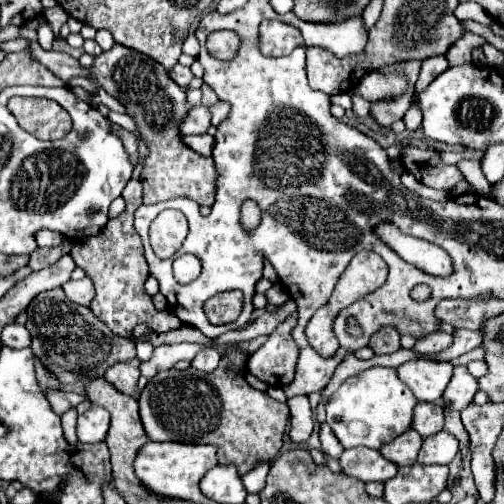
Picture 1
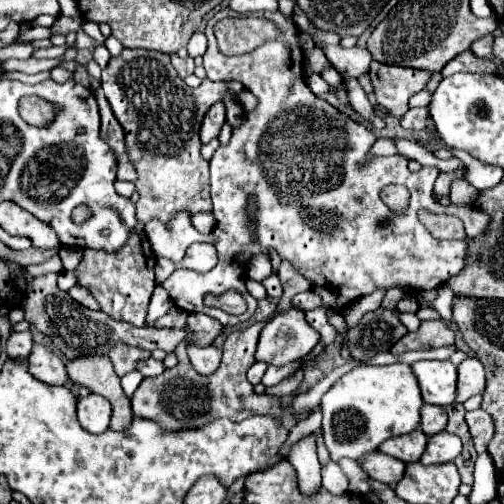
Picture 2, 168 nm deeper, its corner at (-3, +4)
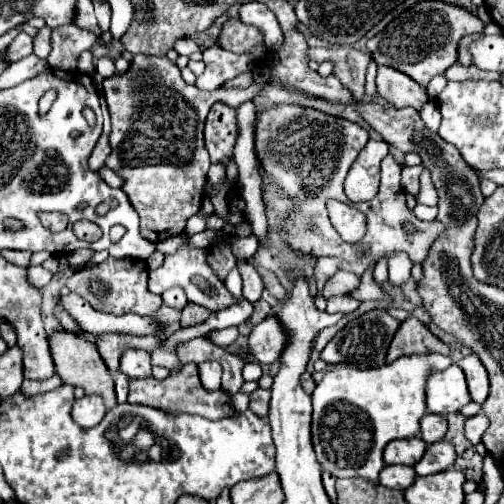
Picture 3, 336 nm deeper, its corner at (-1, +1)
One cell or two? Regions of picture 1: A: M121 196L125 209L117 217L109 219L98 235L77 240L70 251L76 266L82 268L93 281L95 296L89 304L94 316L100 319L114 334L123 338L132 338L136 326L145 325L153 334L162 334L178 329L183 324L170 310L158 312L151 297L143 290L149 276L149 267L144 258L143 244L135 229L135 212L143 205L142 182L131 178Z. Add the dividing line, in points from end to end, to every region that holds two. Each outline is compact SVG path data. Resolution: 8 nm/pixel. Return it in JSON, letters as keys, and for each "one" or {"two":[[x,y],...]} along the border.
{"A":"one"}

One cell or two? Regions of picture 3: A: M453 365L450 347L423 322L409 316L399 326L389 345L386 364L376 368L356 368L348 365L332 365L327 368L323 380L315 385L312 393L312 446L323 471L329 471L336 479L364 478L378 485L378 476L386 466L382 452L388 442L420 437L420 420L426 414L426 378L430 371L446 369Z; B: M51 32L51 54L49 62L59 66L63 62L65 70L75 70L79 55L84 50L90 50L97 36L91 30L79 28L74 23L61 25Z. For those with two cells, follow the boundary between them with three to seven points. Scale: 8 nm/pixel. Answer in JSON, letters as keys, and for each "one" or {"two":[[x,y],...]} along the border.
{"A":{"two":[[449,355],[415,353],[402,355],[386,363]]},"B":"one"}

